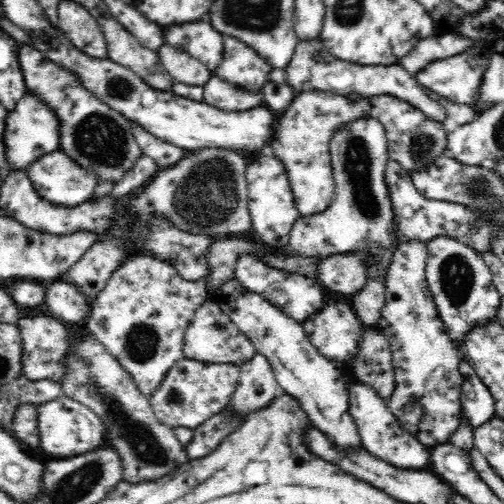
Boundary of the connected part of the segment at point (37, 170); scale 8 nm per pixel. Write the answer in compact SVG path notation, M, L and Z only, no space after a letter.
M62 151L48 152L46 156L40 156L27 168L28 178L32 181L32 187L42 199L62 205L75 207L83 202L90 201L92 192L95 191L98 179L88 169L80 166Z

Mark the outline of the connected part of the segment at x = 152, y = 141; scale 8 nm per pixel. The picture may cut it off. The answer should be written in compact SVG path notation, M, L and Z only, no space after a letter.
M131 122L131 127L143 154L153 158L160 169L167 169L185 157L183 148L158 139L157 136L150 134L136 123Z

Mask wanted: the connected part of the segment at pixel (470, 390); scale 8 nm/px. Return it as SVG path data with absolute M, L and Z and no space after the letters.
M462 361L459 371L462 374L461 422L476 429L494 418L495 402L472 367Z

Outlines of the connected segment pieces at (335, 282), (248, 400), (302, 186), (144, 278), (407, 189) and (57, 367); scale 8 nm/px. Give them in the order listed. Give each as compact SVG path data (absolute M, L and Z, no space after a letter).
M362 253L335 254L319 261L316 277L321 286L351 297L366 284L366 265Z
M258 353L252 360L242 364L238 386L228 400L225 412L241 422L236 428L238 430L248 420L248 416L265 409L283 393L284 389L276 382L268 360Z
M332 92L297 93L290 106L279 113L267 152L284 165L297 209L302 217L324 212L335 194L330 140L348 123L371 117L369 98L348 98Z
M134 254L112 273L106 288L90 300L91 310L82 326L104 344L148 399L166 373L185 358L185 332L197 308L206 301L207 292L206 278L186 280L172 264Z
M389 160L386 165L385 181L389 186L389 193L395 210L399 240L423 240L426 242L432 240L434 236L445 234L458 242L467 244L478 252L493 252L493 242L497 239L500 226L502 226L502 221L493 212L423 197L414 187L410 172L402 168L401 164L395 160Z
M46 316L22 318L16 325L22 333L22 342L24 344L23 375L32 380L42 380L42 378L62 380L65 365L61 360L69 350L68 336L71 335L71 330L67 330L63 322L54 318L46 318Z

